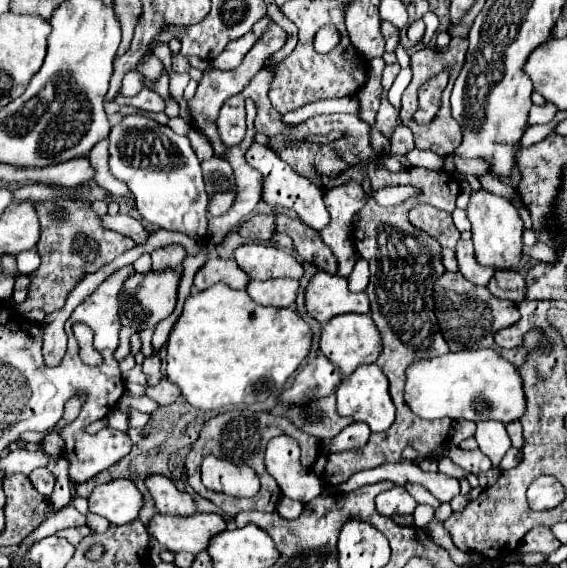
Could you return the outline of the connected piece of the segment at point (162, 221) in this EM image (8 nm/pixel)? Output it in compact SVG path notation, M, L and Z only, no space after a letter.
M125 116L111 128L109 140L109 168L115 178L127 182L139 214L155 228L177 230L199 240L207 238L209 196L203 188L201 164L189 138L145 116Z

